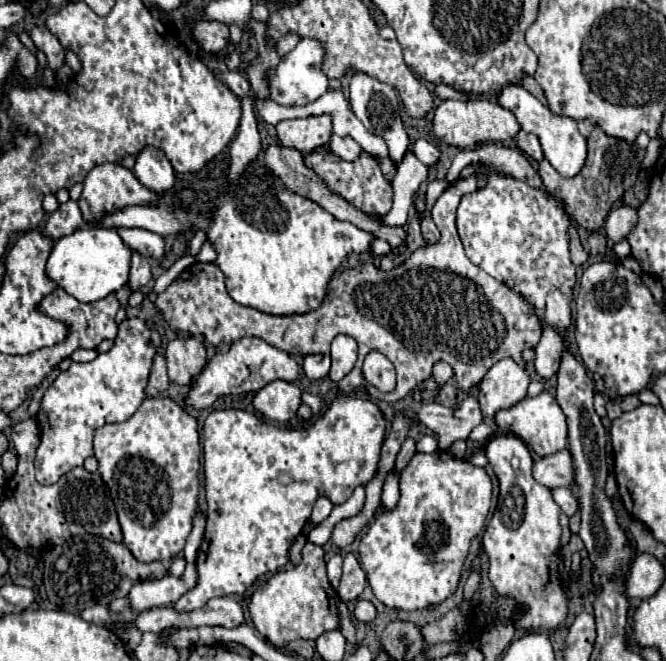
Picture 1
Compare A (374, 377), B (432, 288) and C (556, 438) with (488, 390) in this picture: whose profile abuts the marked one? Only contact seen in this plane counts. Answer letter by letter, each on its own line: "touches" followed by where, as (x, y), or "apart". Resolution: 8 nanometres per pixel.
A: apart
B: touches (496, 362)
C: touches (507, 408)

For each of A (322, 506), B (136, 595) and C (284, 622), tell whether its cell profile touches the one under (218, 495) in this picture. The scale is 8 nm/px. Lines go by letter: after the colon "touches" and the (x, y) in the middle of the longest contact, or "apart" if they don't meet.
A: touches (316, 501)
B: touches (191, 588)
C: touches (280, 569)

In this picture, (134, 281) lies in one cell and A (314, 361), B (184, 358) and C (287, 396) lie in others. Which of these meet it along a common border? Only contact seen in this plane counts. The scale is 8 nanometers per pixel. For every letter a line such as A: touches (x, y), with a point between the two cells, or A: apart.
A: apart
B: apart
C: apart

